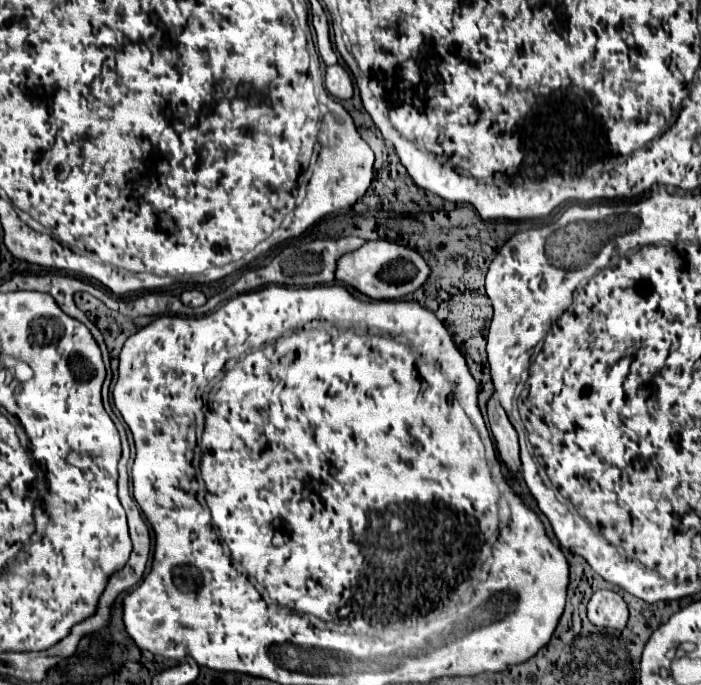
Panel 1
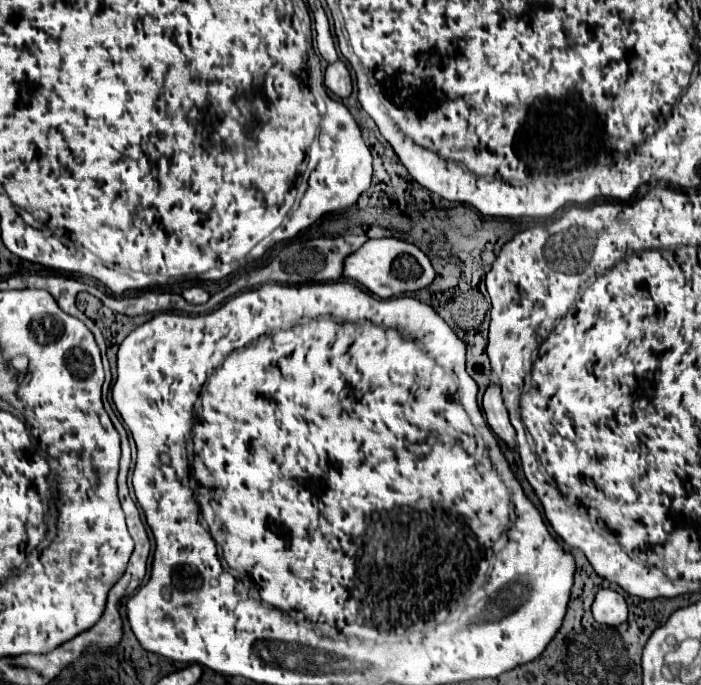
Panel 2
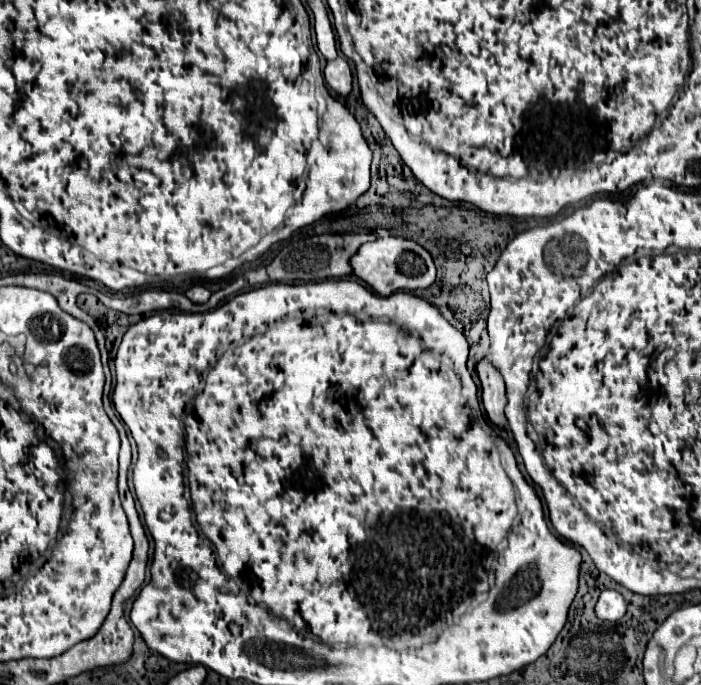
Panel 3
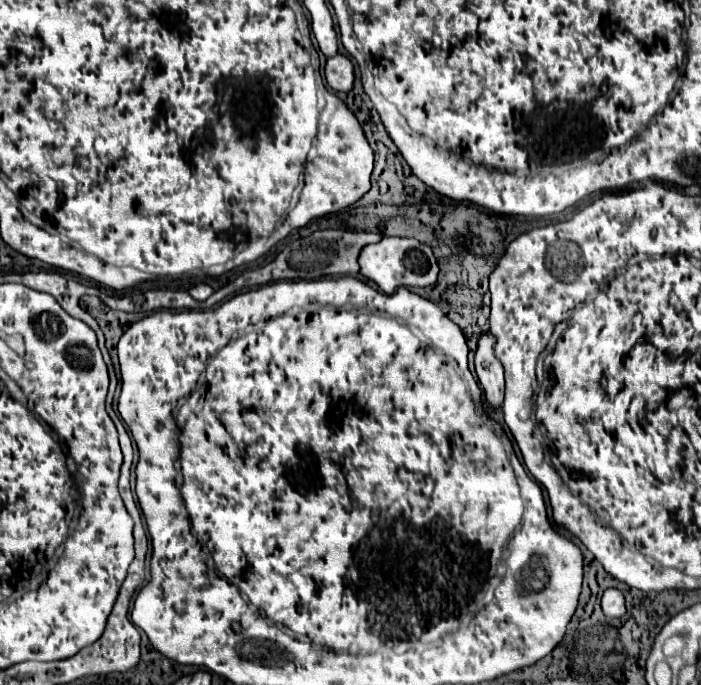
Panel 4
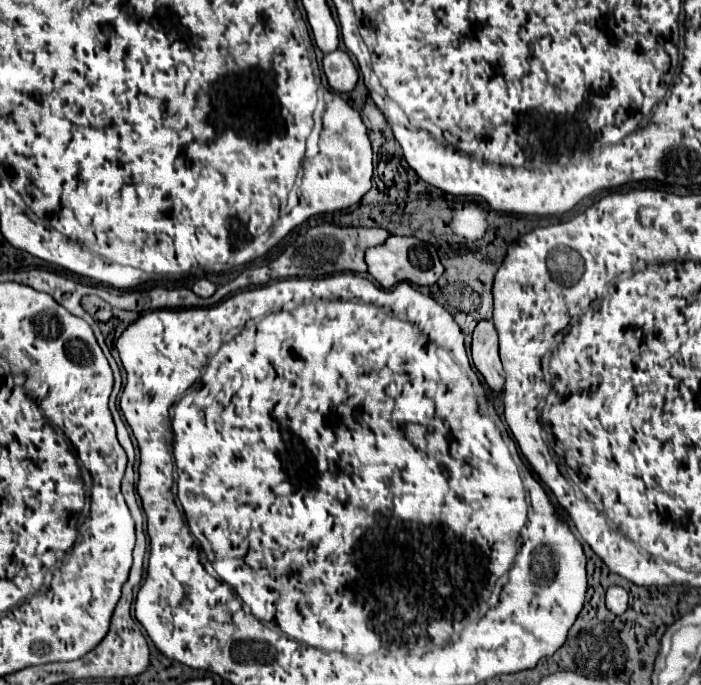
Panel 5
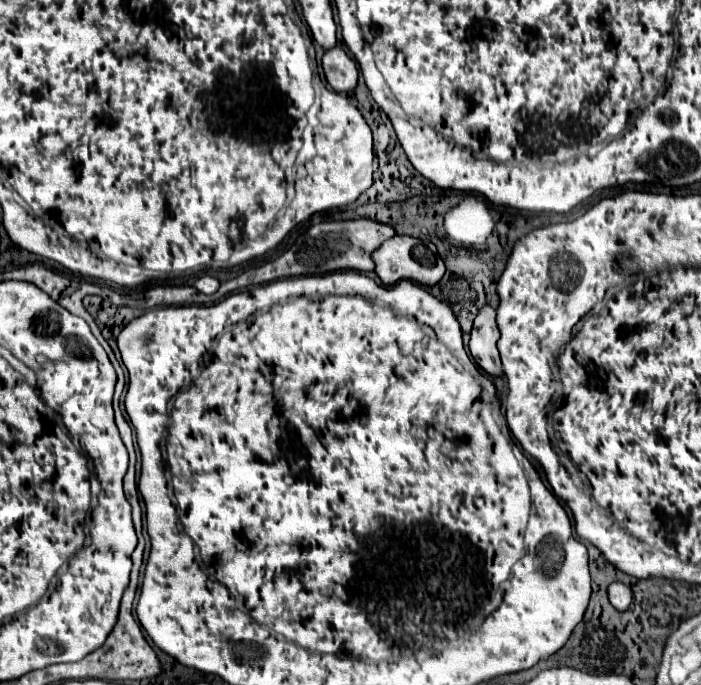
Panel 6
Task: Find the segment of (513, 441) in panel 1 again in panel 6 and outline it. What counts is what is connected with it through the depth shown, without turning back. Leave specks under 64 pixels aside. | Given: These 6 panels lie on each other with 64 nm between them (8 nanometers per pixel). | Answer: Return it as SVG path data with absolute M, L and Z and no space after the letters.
M486 306L478 312L478 316L474 320L470 352L472 352L474 362L492 378L500 378L504 374L500 354L496 348L498 338L500 338L500 332L496 326L496 310Z

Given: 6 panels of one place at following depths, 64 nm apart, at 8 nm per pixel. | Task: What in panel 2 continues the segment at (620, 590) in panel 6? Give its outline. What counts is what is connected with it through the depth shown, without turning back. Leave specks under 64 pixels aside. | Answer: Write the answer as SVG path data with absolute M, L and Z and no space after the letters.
M602 588L602 590L598 590L598 594L592 602L592 616L600 624L620 626L628 618L626 600L618 592L614 592L610 588Z

